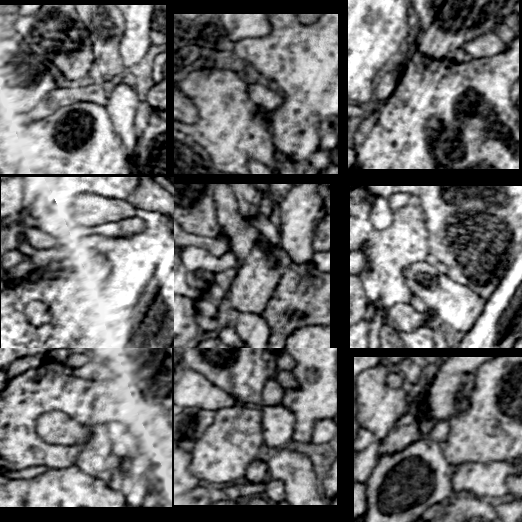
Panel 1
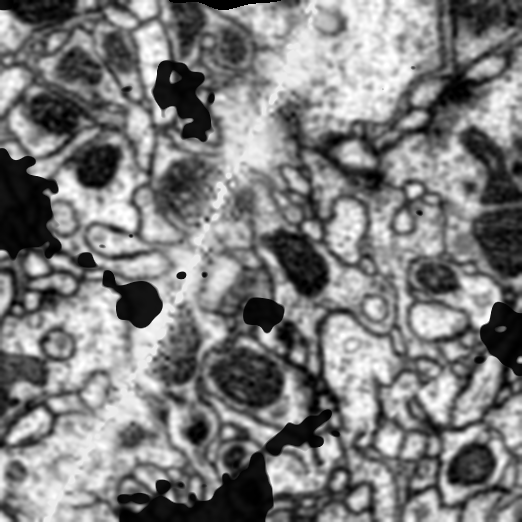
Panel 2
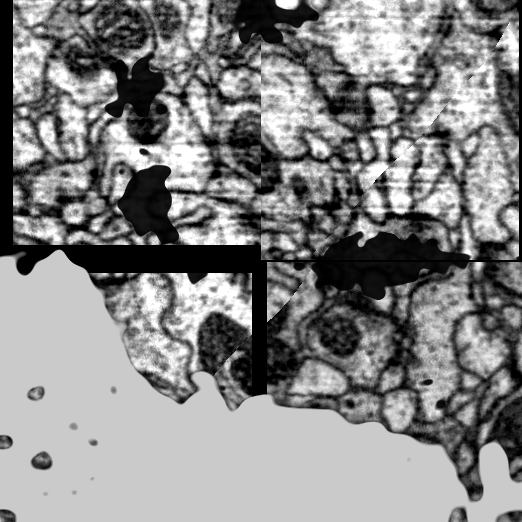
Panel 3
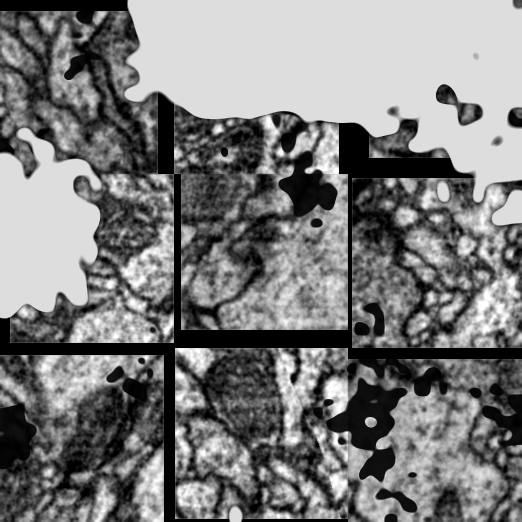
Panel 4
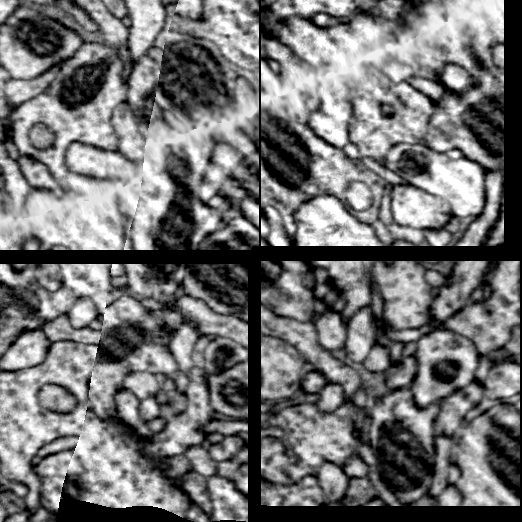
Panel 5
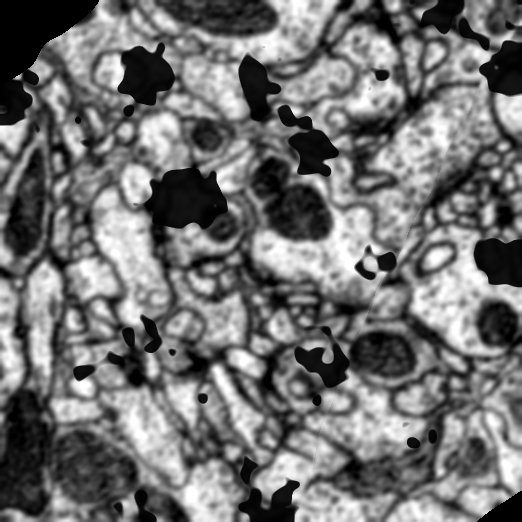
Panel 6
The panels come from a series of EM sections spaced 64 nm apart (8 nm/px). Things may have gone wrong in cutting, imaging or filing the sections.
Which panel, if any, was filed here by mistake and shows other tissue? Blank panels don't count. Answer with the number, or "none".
4

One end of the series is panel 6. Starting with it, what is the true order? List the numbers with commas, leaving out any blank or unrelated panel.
6, 3, 1, 2, 5

